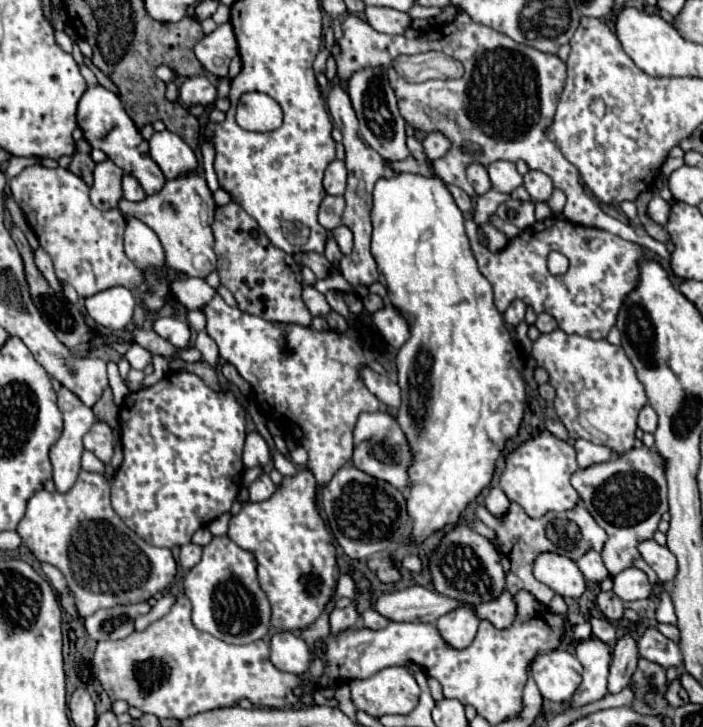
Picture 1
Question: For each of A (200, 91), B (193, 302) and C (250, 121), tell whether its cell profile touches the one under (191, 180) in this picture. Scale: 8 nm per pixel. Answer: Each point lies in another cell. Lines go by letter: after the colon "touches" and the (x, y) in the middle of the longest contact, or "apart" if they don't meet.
A: apart
B: touches (196, 276)
C: apart

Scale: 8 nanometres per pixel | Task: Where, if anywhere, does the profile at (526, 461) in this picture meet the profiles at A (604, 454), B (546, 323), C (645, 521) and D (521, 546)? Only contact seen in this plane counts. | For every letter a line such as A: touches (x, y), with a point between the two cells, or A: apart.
A: touches (575, 456)
B: apart
C: touches (574, 487)
D: touches (544, 513)

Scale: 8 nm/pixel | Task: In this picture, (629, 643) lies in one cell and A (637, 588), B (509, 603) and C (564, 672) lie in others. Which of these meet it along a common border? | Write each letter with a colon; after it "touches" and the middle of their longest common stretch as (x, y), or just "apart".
A: apart
B: apart
C: apart

